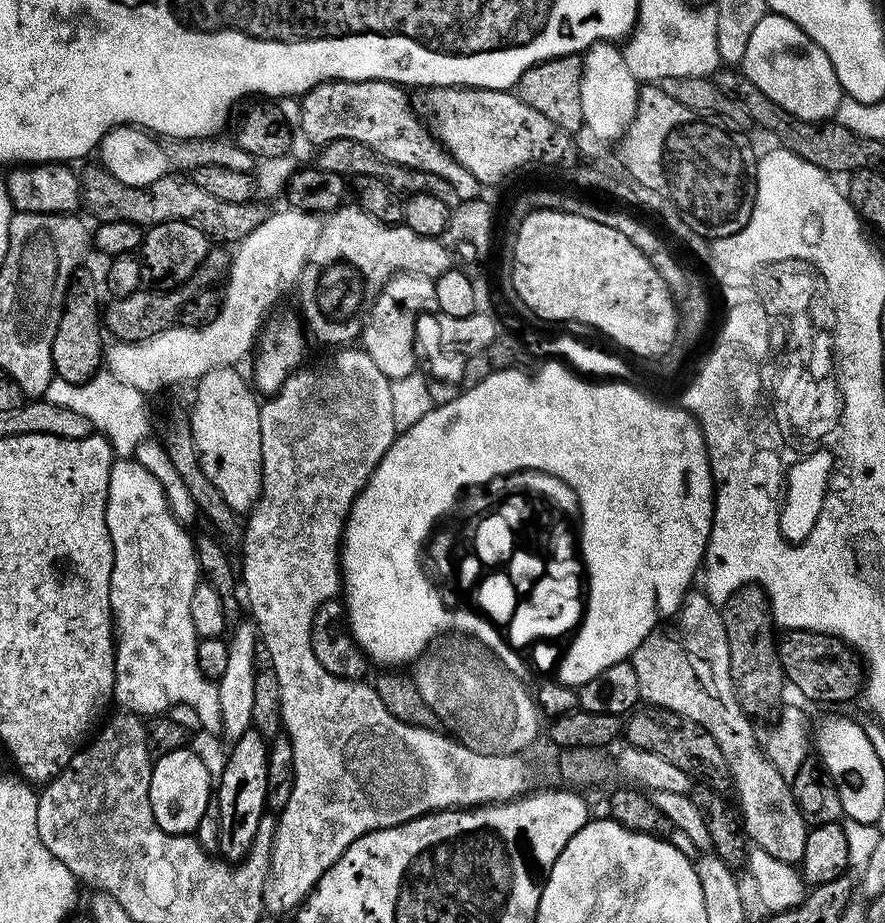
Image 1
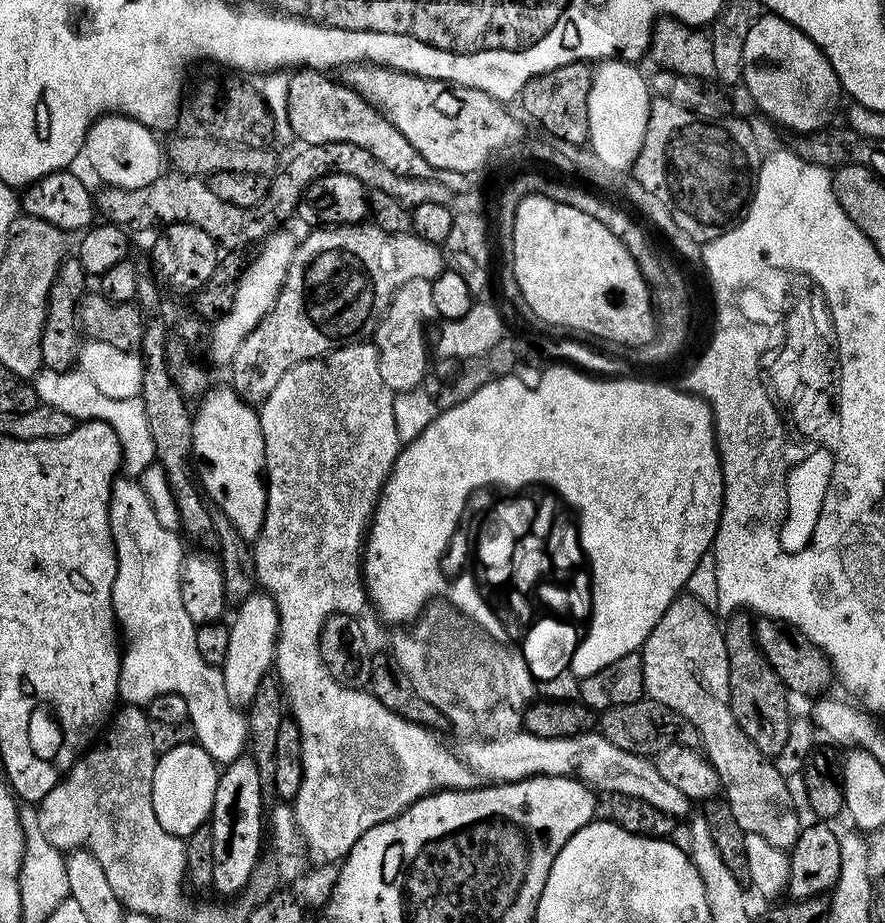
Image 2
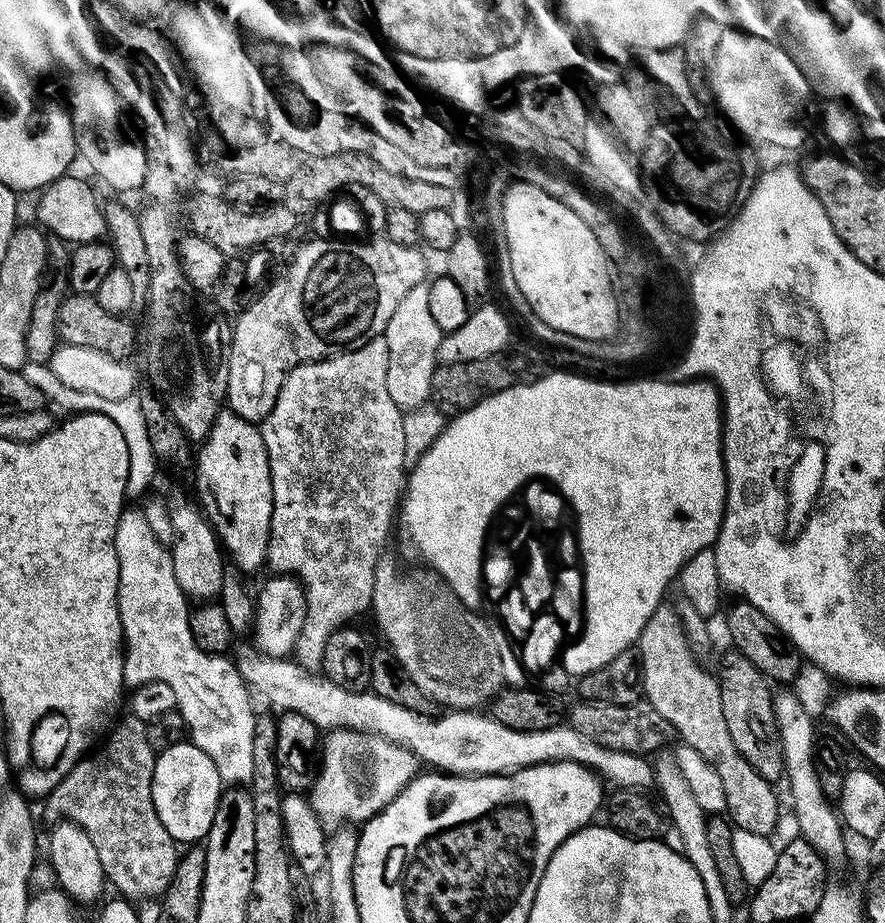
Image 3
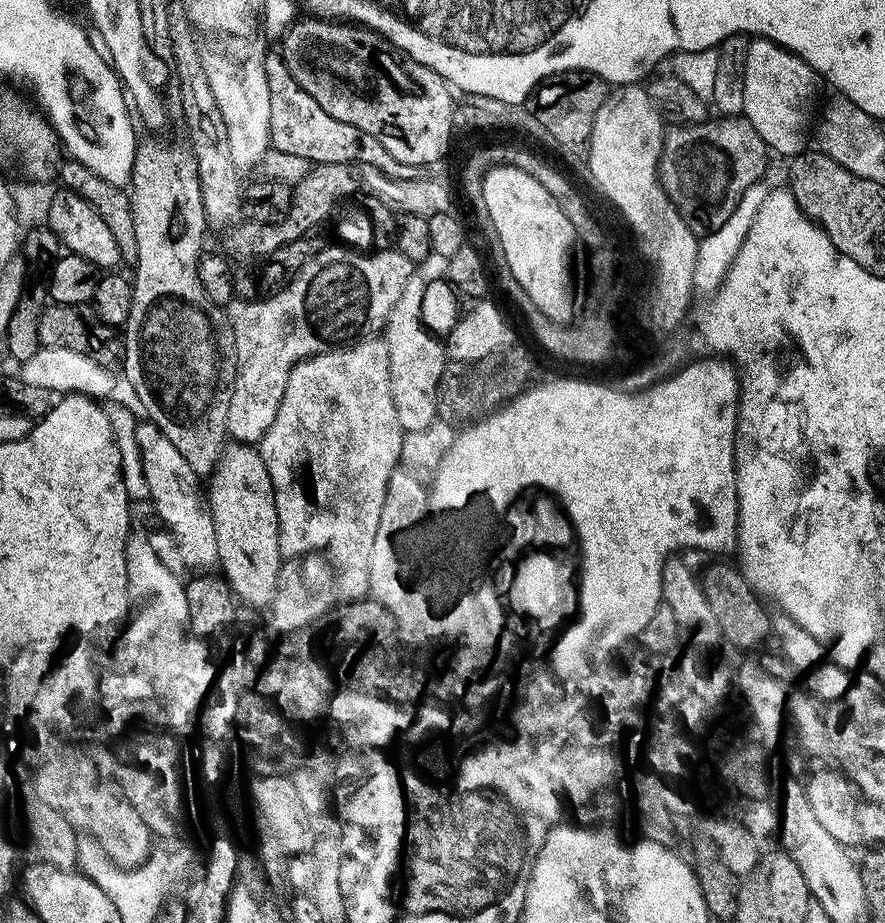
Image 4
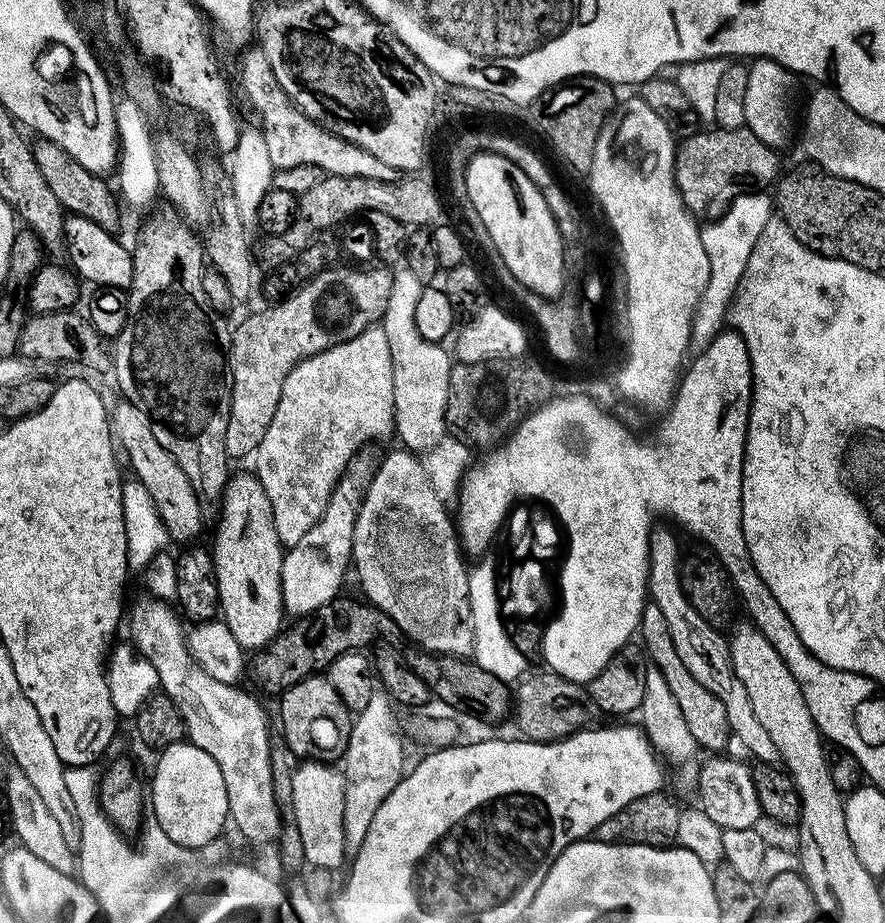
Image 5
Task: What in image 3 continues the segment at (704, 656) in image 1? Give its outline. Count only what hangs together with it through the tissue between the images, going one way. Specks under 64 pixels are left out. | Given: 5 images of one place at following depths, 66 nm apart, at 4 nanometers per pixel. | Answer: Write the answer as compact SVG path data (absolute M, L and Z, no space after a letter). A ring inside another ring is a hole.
M664 602L654 610L640 632L639 648L638 672L642 684L644 680L643 695L652 704L656 715L671 722L675 735L680 735L685 745L693 747L718 772L725 790L726 812L731 823L753 834L771 837L780 820L780 800L772 789L775 787L754 766L748 764L734 746L722 714L720 681L696 661L697 653L688 641L684 624L672 604L670 606Z

